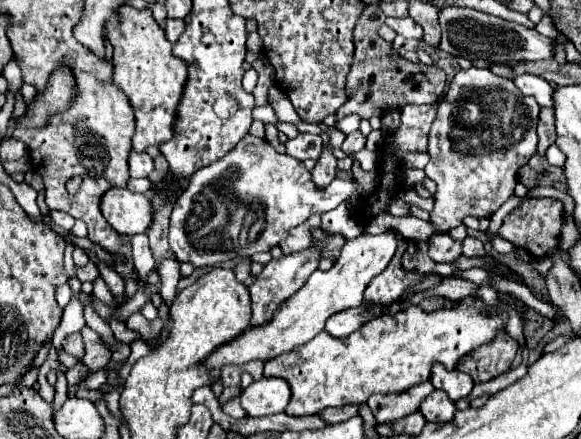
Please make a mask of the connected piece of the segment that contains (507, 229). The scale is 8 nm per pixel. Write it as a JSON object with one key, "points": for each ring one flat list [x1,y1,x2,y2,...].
{"points":[[552,198,526,200,504,218,504,224,500,226,498,234,502,238,506,238,508,242,512,242,514,246,528,250,534,258,544,258,546,252,550,252,550,248,554,248,554,244,558,244,558,236,560,236,560,228,562,228,562,208,564,208,562,202,552,200]]}

